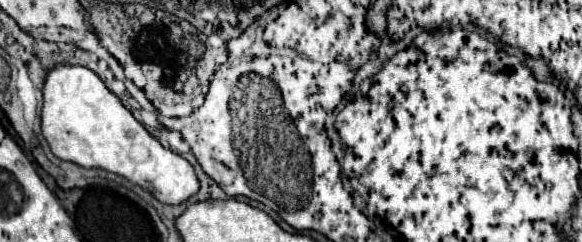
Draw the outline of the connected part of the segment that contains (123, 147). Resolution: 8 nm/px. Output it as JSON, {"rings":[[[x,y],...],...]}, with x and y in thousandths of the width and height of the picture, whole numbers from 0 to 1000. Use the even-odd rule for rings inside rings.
{"rings":[[[98,260],[77,318],[70,550],[95,649],[149,698],[180,698],[263,798],[277,839],[308,847],[338,798],[335,698],[311,640],[284,616],[194,393],[177,326],[143,269]]]}

